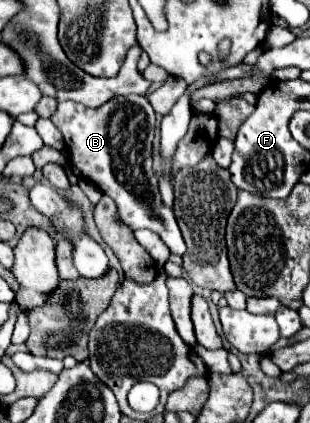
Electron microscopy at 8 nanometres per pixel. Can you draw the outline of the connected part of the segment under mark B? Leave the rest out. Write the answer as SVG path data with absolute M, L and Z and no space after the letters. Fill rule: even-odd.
M129 94L115 96L99 108L89 108L77 102L59 102L53 124L61 130L71 164L75 164L87 180L117 202L121 220L131 228L147 228L157 232L173 254L183 256L187 246L173 216L159 196L157 178L151 170L151 144L155 132L155 112L147 96Z

